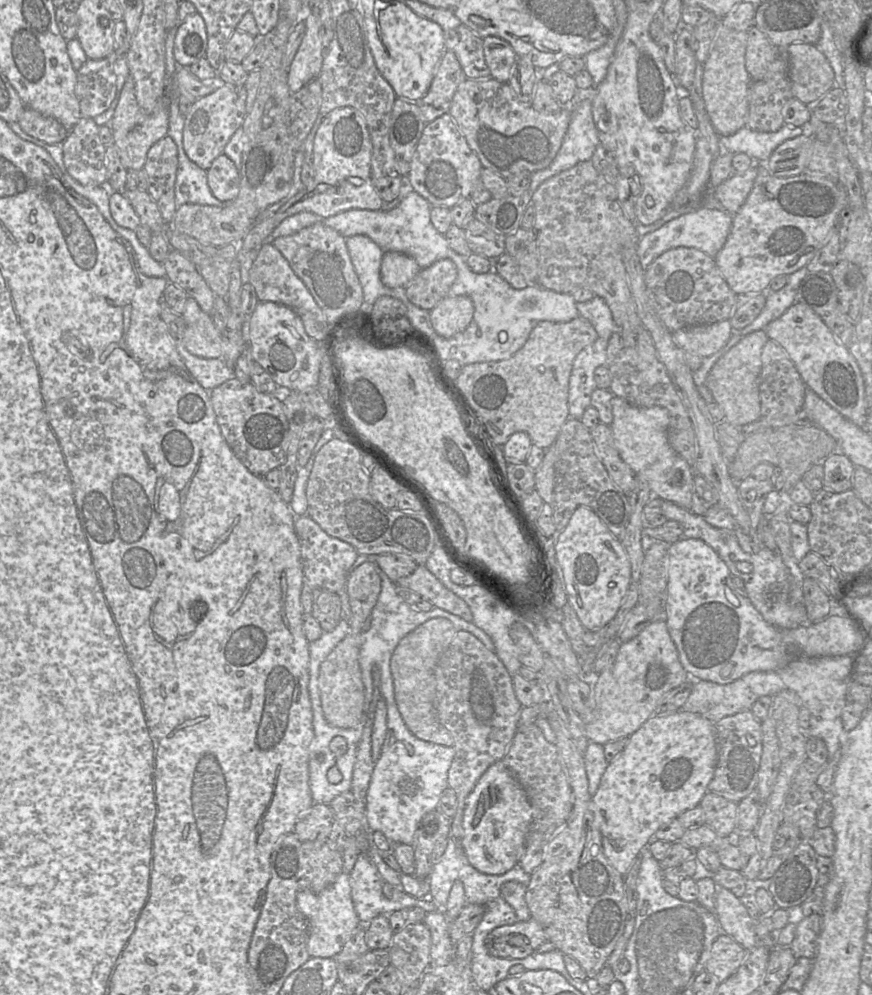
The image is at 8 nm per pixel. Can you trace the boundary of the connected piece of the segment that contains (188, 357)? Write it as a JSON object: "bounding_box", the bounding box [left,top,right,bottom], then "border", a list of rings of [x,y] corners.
{"bounding_box":[176,345,235,392],"border":[[[178,345],[176,348],[188,372],[206,391],[209,392],[225,381],[235,378],[233,368],[230,368],[222,358],[195,356],[184,345]]]}

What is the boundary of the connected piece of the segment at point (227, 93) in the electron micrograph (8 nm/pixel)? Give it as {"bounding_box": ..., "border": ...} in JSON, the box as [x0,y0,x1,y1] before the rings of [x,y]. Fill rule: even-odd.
{"bounding_box":[183,85,247,170],"border":[[[227,85],[197,99],[185,116],[183,147],[188,158],[200,168],[208,170],[212,162],[223,153],[232,135],[241,128],[246,111],[247,92],[244,85]]]}

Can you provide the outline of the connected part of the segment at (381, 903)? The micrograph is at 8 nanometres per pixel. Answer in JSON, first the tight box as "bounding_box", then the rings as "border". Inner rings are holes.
{"bounding_box":[349,853,425,924],"border":[[[359,853],[349,876],[353,906],[361,924],[368,924],[379,915],[423,908],[425,904],[425,900],[417,899],[396,888],[392,898],[387,899],[382,892],[384,882],[366,853]]]}

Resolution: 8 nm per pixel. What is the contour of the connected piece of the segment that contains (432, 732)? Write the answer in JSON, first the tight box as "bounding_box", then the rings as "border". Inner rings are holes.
{"bounding_box":[390,617,456,747],"border":[[[443,617],[429,619],[399,642],[390,662],[395,700],[410,732],[418,739],[448,747],[454,745],[454,739],[438,719],[435,709],[435,667],[456,633],[455,626],[448,619]]]}

